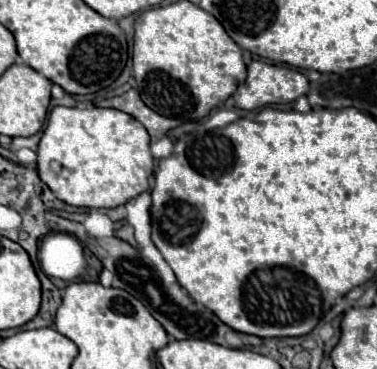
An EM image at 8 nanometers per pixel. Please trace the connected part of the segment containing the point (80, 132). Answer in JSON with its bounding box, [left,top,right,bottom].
[37,107,153,207]

